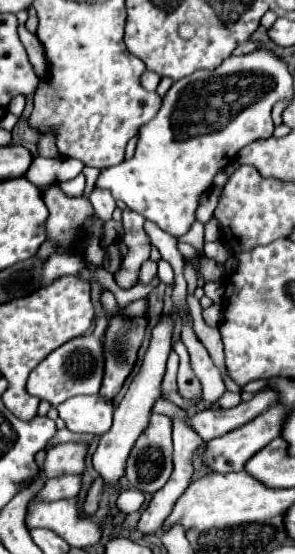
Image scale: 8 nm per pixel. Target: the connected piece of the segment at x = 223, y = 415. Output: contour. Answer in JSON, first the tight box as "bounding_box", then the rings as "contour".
{"bounding_box":[189,385,279,441],"contour":[[[265,385],[263,389],[259,389],[251,401],[247,403],[239,403],[237,407],[231,409],[205,409],[199,411],[189,423],[191,427],[201,435],[201,439],[209,441],[213,437],[221,437],[225,435],[229,429],[237,429],[245,423],[249,423],[251,419],[255,419],[257,415],[261,415],[265,409],[269,409],[275,401],[279,401],[279,391],[271,385]]]}

